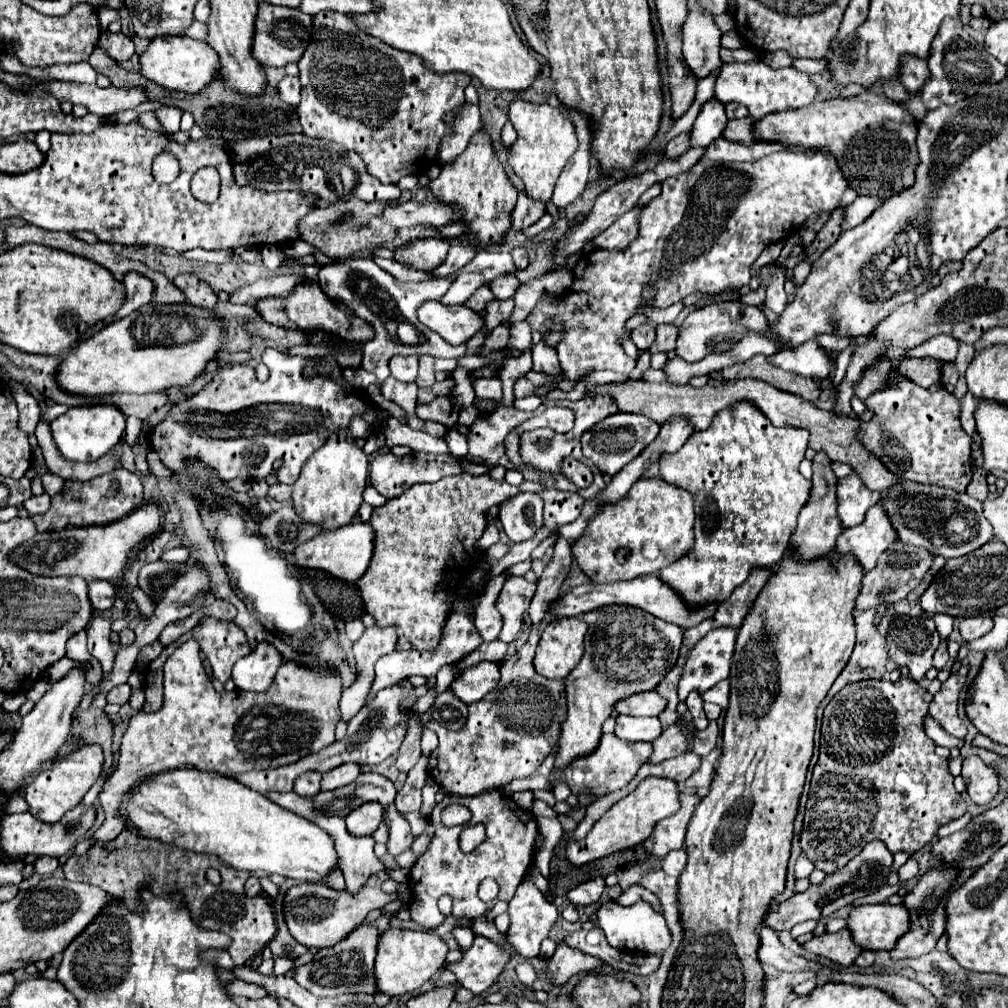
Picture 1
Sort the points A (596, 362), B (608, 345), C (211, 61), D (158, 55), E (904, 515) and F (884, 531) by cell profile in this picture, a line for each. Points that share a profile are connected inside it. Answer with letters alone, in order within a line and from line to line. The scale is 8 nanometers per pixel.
A B
C D
E
F

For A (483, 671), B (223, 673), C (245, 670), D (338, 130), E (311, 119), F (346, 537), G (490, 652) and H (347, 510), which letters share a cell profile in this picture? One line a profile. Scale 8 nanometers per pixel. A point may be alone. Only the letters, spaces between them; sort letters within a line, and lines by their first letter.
A
B
C
D E
F
G
H

